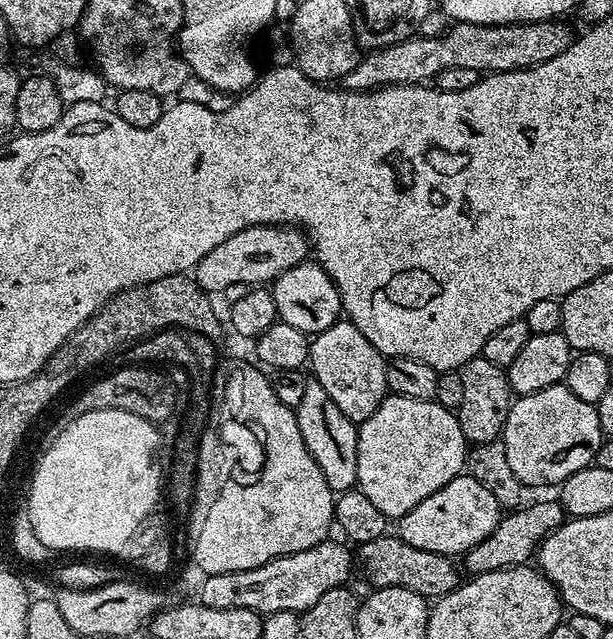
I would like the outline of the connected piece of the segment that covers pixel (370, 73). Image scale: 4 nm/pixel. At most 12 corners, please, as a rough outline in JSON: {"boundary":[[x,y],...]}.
{"boundary":[[562,19],[452,23],[368,51],[352,92],[434,81],[451,67],[531,68],[569,50]]}

